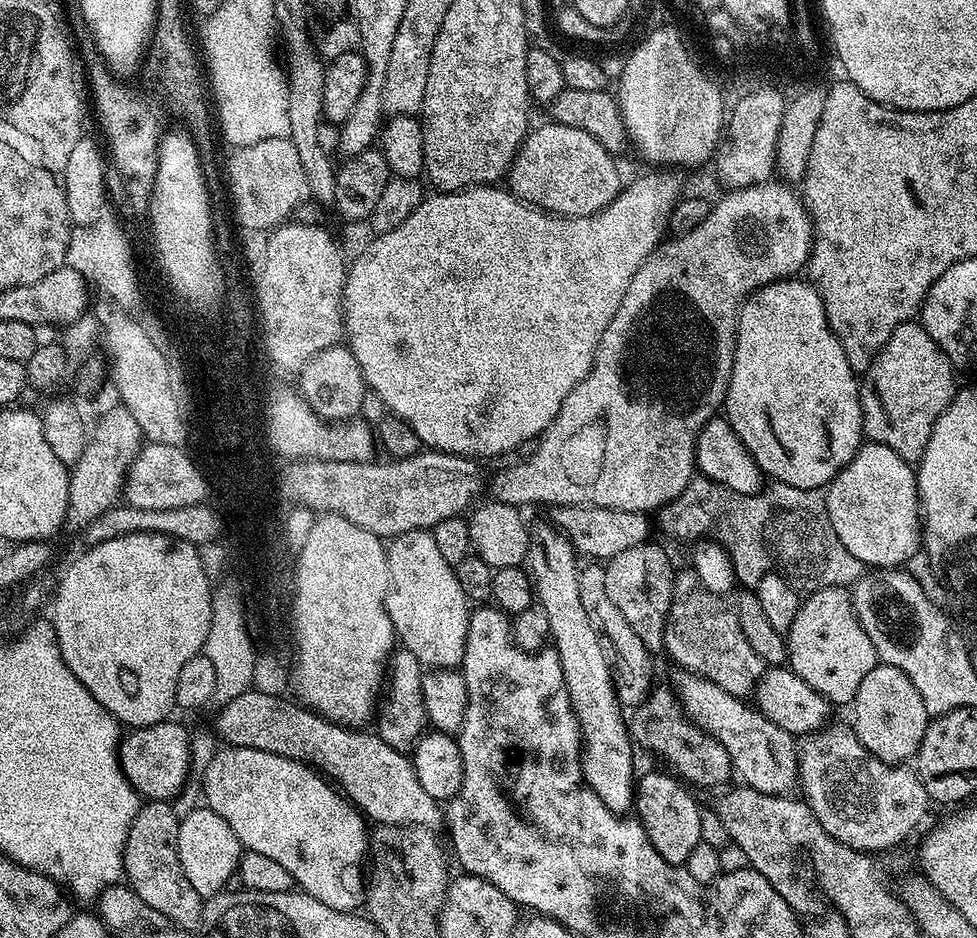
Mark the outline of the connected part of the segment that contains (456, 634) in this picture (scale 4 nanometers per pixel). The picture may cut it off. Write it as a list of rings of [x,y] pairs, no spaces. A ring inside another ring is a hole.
[[[428,530],[393,536],[386,551],[388,586],[384,608],[399,643],[429,669],[459,669],[464,663],[470,601],[458,586],[455,567],[442,558]]]

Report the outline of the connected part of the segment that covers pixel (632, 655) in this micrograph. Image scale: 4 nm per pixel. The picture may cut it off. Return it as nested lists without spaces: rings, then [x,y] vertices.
[[[588,562],[579,569],[578,594],[582,598],[582,606],[586,606],[586,614],[596,625],[601,637],[606,641],[607,651],[610,653],[610,667],[612,669],[612,682],[616,686],[616,700],[621,709],[635,710],[648,698],[648,693],[654,687],[652,681],[653,653],[646,650],[642,638],[634,634],[634,626],[622,618],[618,606],[610,602],[606,594],[606,574],[599,563]]]

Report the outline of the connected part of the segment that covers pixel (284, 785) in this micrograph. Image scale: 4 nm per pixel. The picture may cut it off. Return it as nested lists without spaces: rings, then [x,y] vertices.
[[[228,746],[206,767],[203,803],[228,823],[247,851],[274,858],[318,902],[336,912],[361,907],[366,895],[370,828],[365,817],[319,771],[266,750]]]

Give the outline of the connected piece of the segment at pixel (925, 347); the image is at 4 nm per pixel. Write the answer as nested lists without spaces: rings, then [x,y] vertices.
[[[919,322],[898,325],[859,381],[864,436],[871,443],[890,446],[903,460],[919,461],[926,442],[930,442],[934,422],[938,422],[946,406],[956,397],[955,375],[938,342],[926,334]]]

